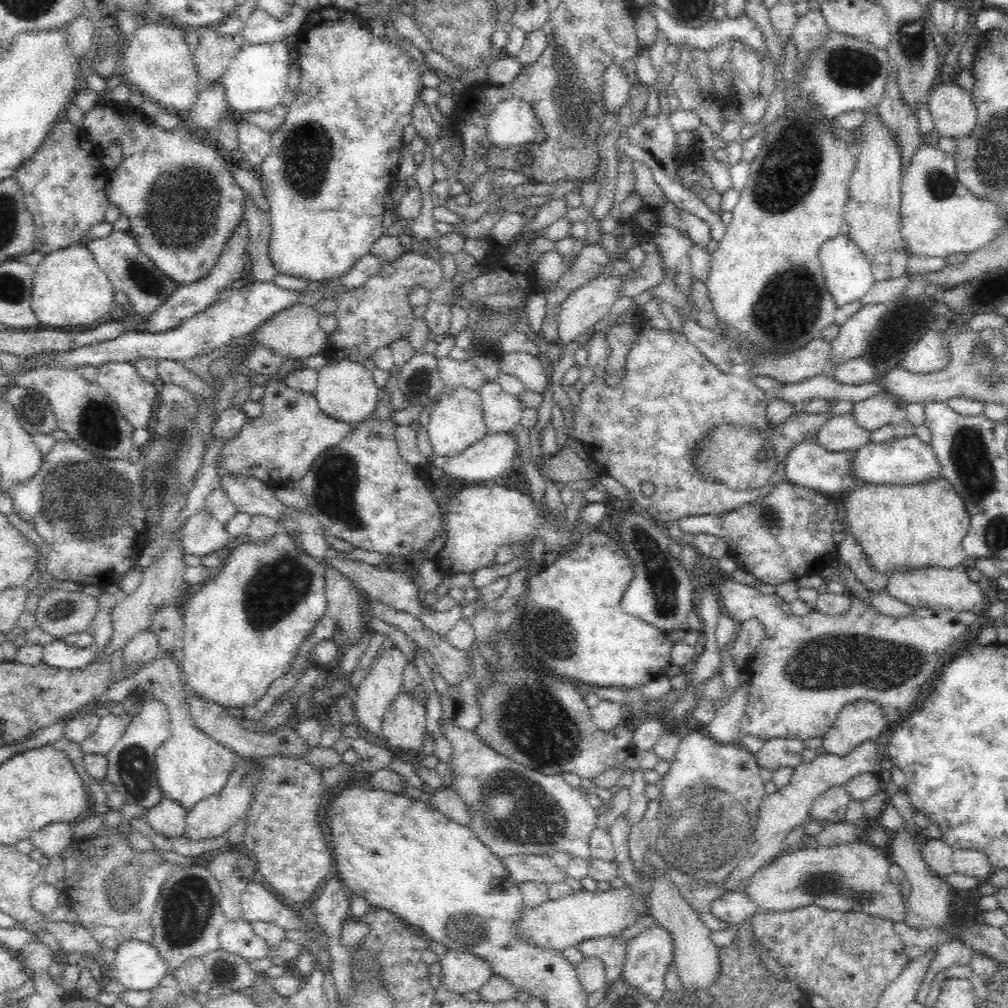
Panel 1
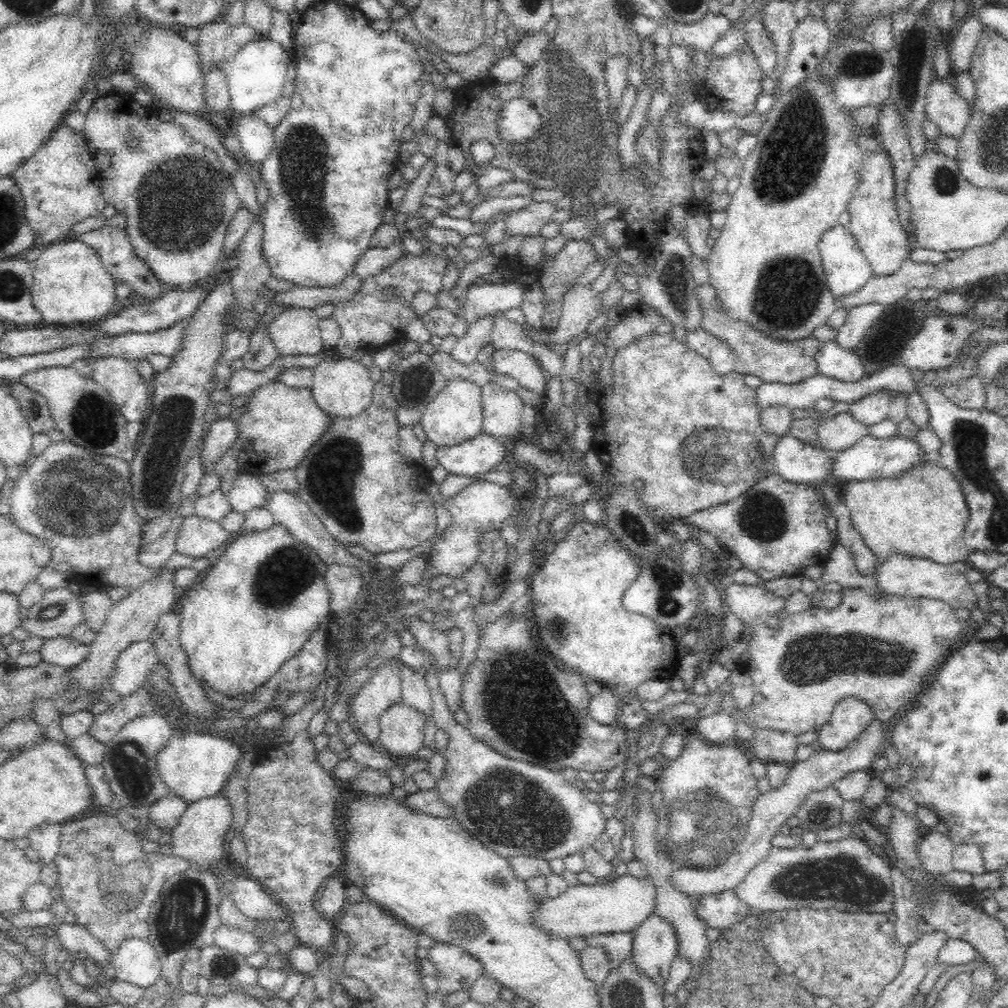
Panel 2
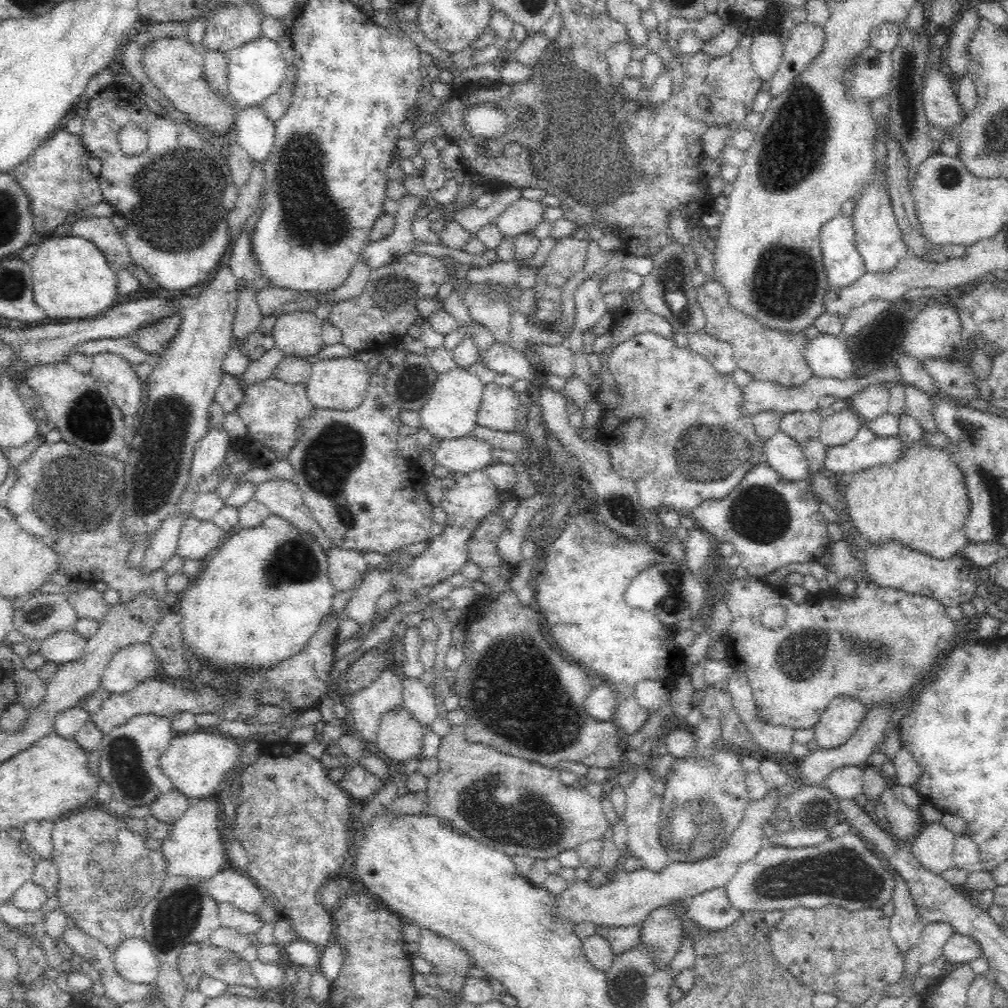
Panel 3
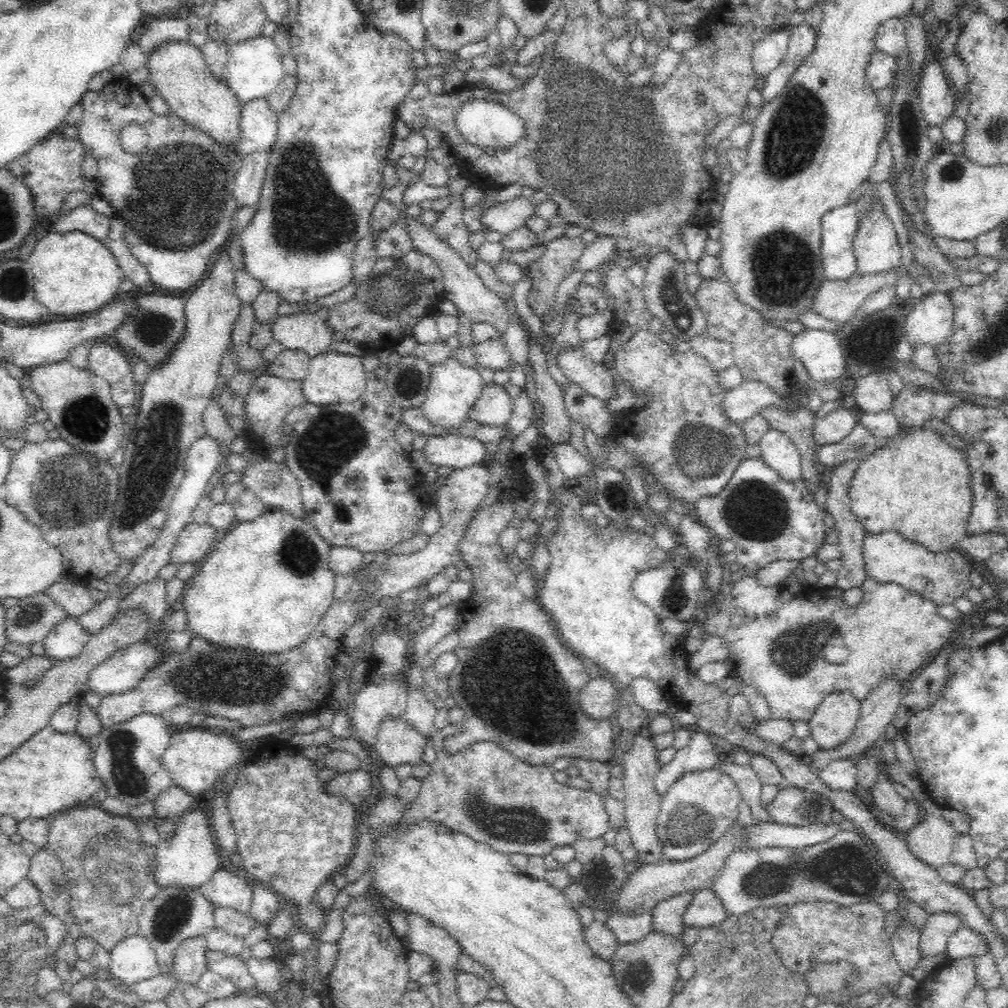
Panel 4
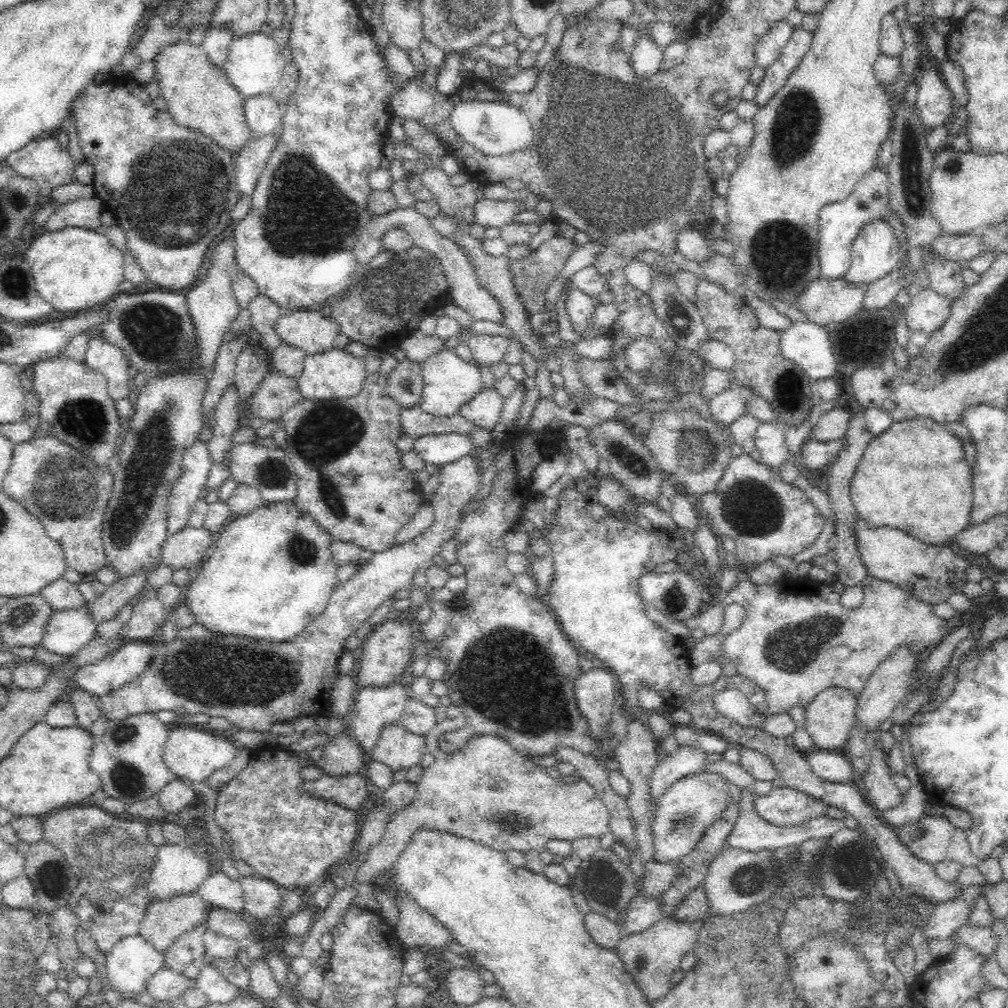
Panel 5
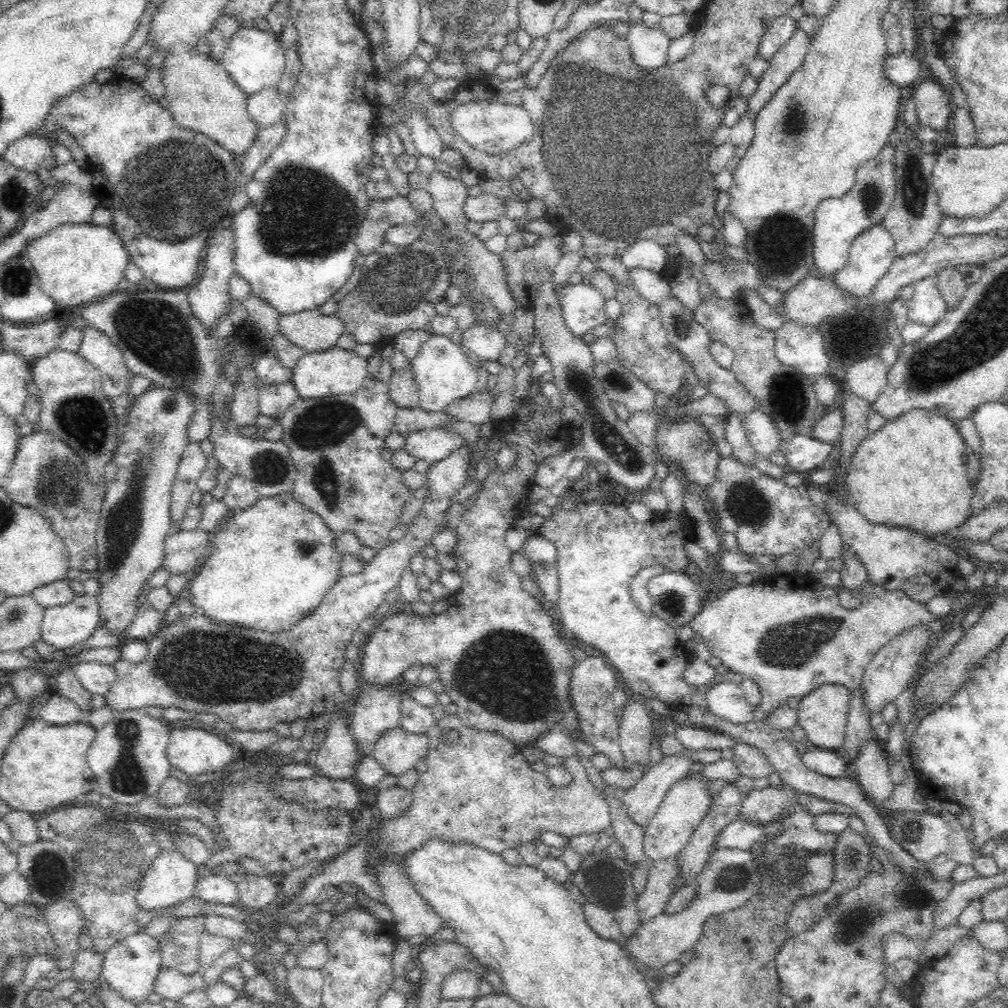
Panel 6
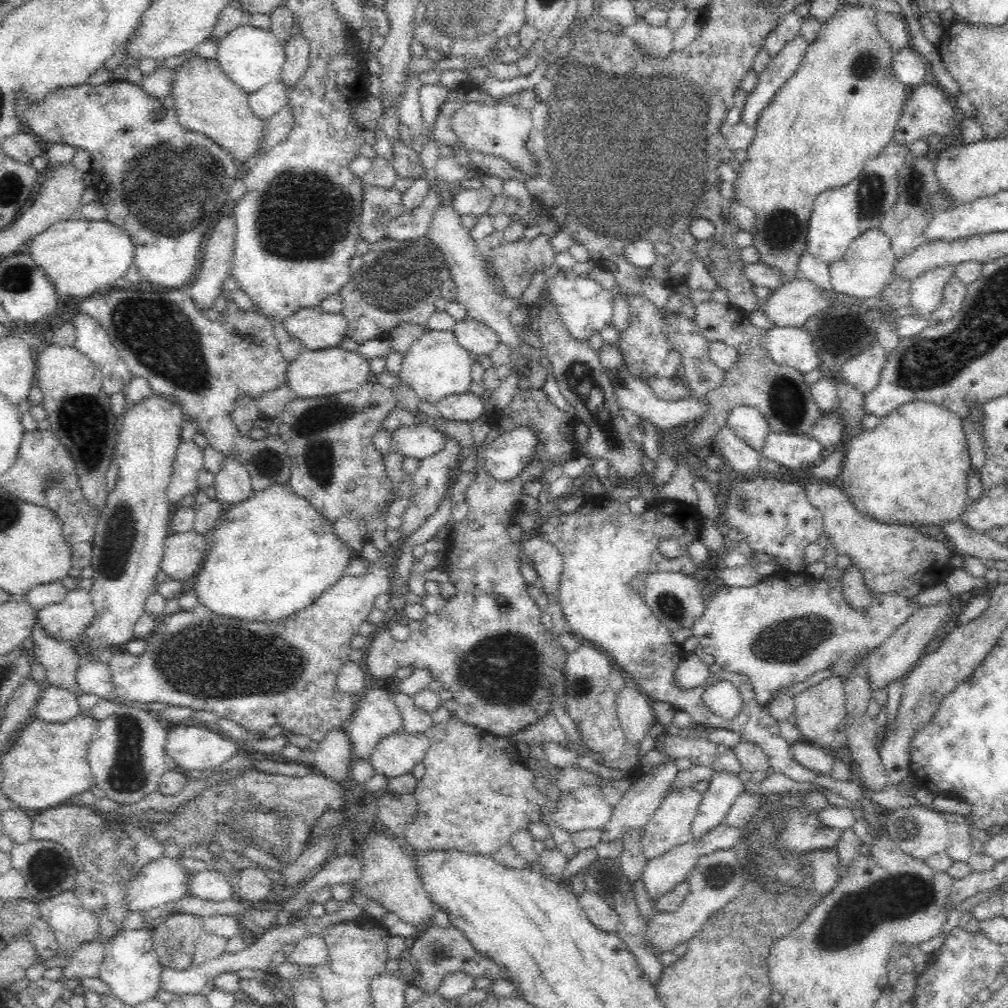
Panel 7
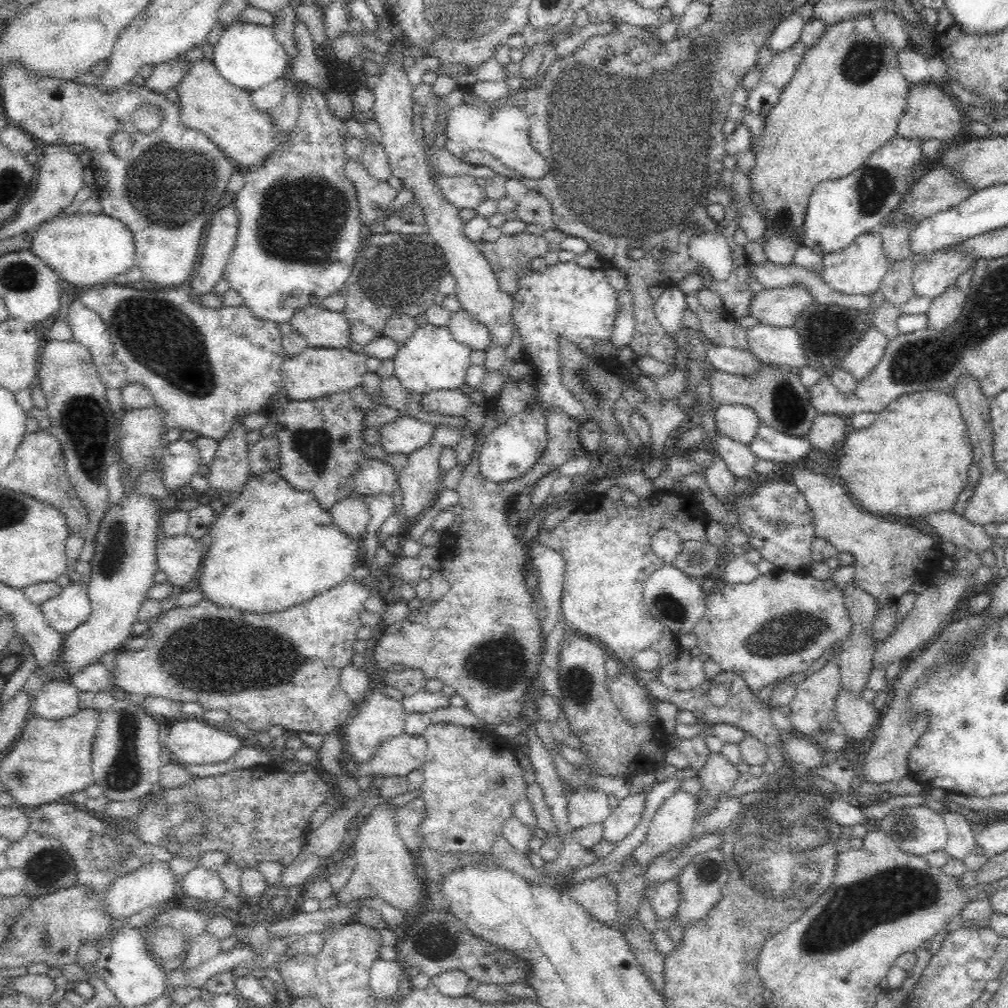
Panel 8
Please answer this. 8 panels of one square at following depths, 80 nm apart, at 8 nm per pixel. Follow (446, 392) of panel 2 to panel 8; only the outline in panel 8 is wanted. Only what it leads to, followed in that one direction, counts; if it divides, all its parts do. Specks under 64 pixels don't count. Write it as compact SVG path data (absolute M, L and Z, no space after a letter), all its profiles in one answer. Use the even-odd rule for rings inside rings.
M426 324L425 328L420 327L412 338L397 350L394 357L395 369L393 374L402 383L402 386L414 394L428 394L430 391L458 390L466 384L466 371L471 366L471 352L467 346L460 344L451 333L449 328L435 327Z

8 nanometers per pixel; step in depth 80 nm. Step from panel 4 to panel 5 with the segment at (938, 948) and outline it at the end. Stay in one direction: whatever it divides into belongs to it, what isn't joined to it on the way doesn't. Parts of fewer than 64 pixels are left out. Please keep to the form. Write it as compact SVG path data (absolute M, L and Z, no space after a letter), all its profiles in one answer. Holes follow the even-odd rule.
M990 883L962 887L957 897L935 906L928 915L926 924L922 927L926 940L930 942L950 939L962 925L967 924L966 920L972 912L974 898L990 888L992 888Z

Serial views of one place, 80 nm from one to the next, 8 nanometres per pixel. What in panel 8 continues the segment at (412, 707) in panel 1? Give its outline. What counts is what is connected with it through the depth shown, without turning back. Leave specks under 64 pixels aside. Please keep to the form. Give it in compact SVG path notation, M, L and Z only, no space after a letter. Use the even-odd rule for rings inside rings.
M404 732L382 741L372 759L365 763L359 763L357 774L359 774L359 776L375 775L378 776L379 779L383 777L407 776L412 770L422 768L426 750L427 740L423 735L412 736Z

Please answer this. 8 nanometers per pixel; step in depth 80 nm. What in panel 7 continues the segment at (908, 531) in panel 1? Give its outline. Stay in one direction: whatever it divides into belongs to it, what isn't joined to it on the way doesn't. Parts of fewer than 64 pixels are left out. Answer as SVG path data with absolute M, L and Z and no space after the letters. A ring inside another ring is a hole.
M904 403L887 417L879 418L874 430L864 430L846 446L846 460L841 473L842 490L860 515L875 522L913 526L941 527L962 520L968 510L968 472L971 469L962 419L934 403Z

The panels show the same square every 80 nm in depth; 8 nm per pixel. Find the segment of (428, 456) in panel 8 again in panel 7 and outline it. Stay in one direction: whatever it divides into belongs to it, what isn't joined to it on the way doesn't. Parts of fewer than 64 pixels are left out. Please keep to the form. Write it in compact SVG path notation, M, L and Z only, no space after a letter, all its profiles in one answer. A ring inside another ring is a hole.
M448 437L445 442L444 448L435 454L430 456L430 458L424 458L421 460L421 466L413 473L412 479L414 479L414 486L412 486L412 495L414 495L414 502L412 506L406 510L404 514L404 524L402 524L401 532L402 536L397 543L391 544L389 550L378 557L374 562L367 563L366 572L361 576L352 576L345 574L342 578L339 578L328 590L324 591L324 594L304 612L288 618L286 621L280 622L280 624L258 624L258 622L242 622L242 620L237 620L236 618L225 618L224 616L217 616L213 614L210 610L207 610L204 606L198 604L192 612L176 612L172 616L162 617L159 623L158 629L154 631L154 634L147 641L146 652L140 656L134 657L130 656L128 653L124 653L121 650L117 650L114 656L110 659L108 665L111 670L112 677L112 688L114 689L114 704L130 705L138 704L138 702L169 704L170 706L176 706L180 708L188 708L193 710L204 710L206 712L213 712L216 716L220 718L226 718L236 725L241 726L244 730L249 730L250 732L255 732L256 734L263 734L268 732L269 728L276 726L276 724L282 724L285 726L291 734L301 734L304 737L309 737L311 741L315 743L320 743L326 733L332 728L338 728L338 726L344 726L351 718L351 715L355 709L356 698L349 695L348 693L338 690L337 687L337 676L340 668L346 664L348 659L348 653L351 650L351 640L354 634L358 632L358 626L362 622L366 621L375 608L376 599L381 596L381 594L386 594L389 590L392 590L392 577L396 563L400 560L400 555L403 553L403 547L409 538L414 535L426 522L427 519L433 517L438 510L441 503L448 498L450 494L450 488L454 486L454 482L458 480L461 475L459 468L460 462L464 460L461 456L461 446L458 445L458 441Z

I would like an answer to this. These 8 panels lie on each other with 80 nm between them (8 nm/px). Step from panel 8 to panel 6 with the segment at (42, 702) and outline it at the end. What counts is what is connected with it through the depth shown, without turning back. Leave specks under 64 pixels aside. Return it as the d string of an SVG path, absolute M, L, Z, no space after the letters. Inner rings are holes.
M58 692L45 697L42 706L38 708L37 714L38 718L54 726L79 723L82 720L78 707Z

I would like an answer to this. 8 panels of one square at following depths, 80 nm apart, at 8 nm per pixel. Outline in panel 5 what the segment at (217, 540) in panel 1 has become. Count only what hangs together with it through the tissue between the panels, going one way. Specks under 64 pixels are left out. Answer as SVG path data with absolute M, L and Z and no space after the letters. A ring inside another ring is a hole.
M203 527L184 528L162 549L163 564L174 570L202 563L213 548L216 534Z

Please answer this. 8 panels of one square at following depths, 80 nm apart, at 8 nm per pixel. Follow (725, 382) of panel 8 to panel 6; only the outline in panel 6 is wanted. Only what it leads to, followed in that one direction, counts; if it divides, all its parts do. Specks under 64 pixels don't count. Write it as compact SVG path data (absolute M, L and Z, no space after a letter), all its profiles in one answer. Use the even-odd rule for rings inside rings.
M711 290L710 295L702 296L702 302L696 306L693 313L699 324L706 327L712 341L723 342L733 350L735 359L730 368L731 371L739 383L743 384L744 388L759 400L761 410L772 419L781 435L784 438L794 432L798 435L810 435L814 423L820 419L823 410L813 390L812 380L804 376L800 369L782 364L778 360L775 351L775 331L761 329L756 324L744 297L722 298Z

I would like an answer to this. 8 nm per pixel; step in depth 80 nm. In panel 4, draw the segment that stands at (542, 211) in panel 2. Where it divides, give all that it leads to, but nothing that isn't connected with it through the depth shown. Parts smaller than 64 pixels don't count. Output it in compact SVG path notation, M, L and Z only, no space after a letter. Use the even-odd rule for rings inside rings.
M518 197L503 205L498 205L493 209L485 212L485 215L481 218L481 223L486 228L491 228L501 235L506 235L519 228L526 227L526 223L529 218L537 215L537 205L532 203L532 198Z

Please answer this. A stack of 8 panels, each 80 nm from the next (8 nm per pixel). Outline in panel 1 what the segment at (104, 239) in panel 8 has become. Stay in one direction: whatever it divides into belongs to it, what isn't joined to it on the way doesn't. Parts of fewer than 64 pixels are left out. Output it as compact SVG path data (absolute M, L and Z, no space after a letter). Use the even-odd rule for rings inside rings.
M84 245L64 247L45 255L42 263L33 270L33 289L31 292L31 309L36 315L37 323L46 328L60 331L87 330L96 328L109 319L110 308L114 304L114 287L98 267L94 255Z

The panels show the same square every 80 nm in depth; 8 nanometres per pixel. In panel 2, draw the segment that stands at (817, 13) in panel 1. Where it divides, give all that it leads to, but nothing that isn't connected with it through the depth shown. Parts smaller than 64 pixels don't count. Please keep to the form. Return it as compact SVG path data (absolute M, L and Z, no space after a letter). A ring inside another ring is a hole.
M806 16L800 20L791 37L786 70L780 77L780 88L784 93L800 86L816 72L832 38L824 18Z

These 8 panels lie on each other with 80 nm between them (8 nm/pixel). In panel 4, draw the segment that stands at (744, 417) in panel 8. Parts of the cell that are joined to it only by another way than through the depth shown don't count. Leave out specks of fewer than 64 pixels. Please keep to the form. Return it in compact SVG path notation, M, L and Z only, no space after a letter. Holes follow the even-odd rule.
M770 429L758 443L762 459L783 480L794 482L803 479L803 462L791 438L776 429Z

